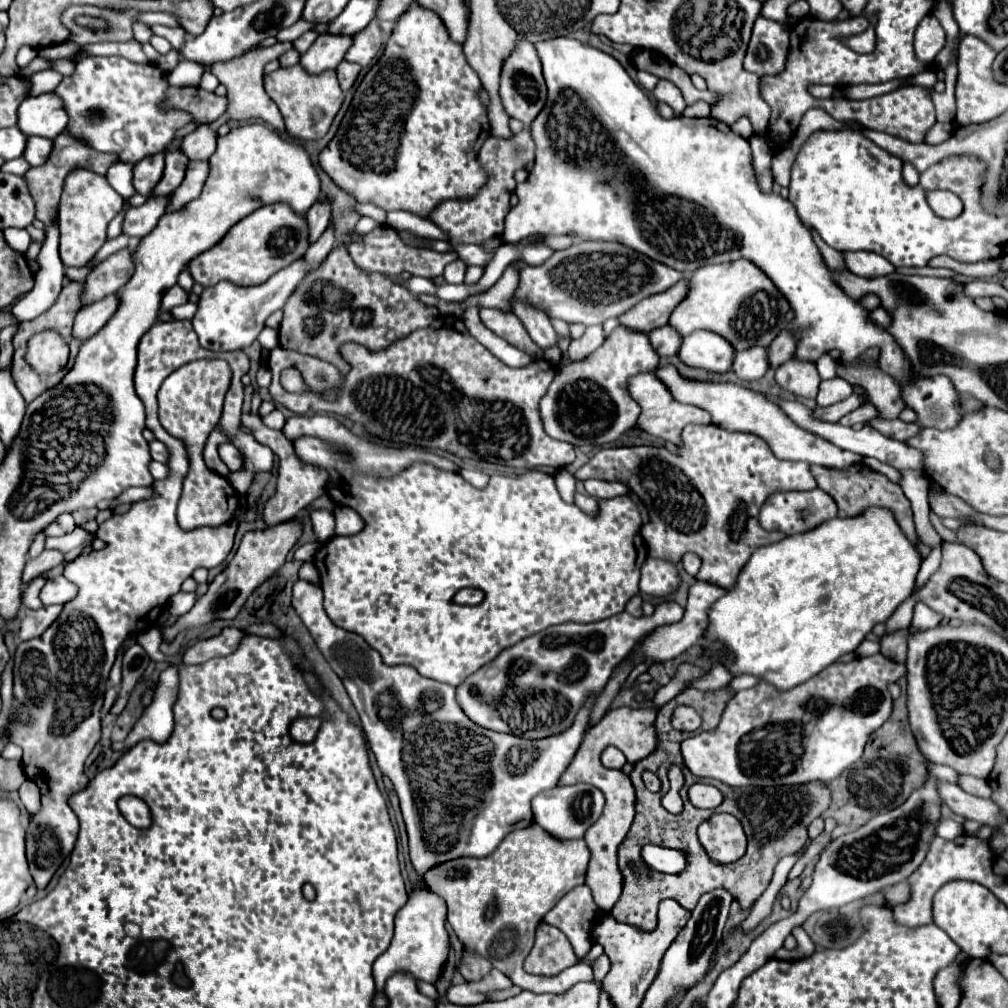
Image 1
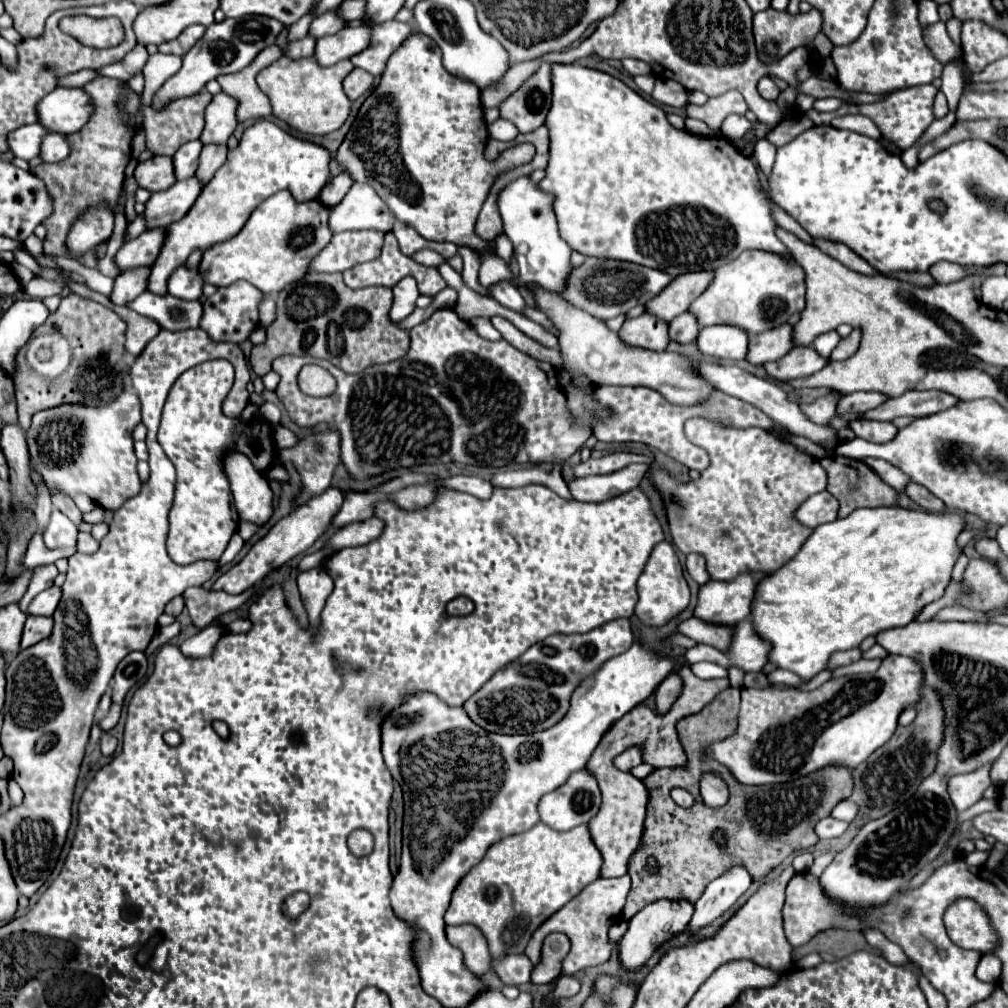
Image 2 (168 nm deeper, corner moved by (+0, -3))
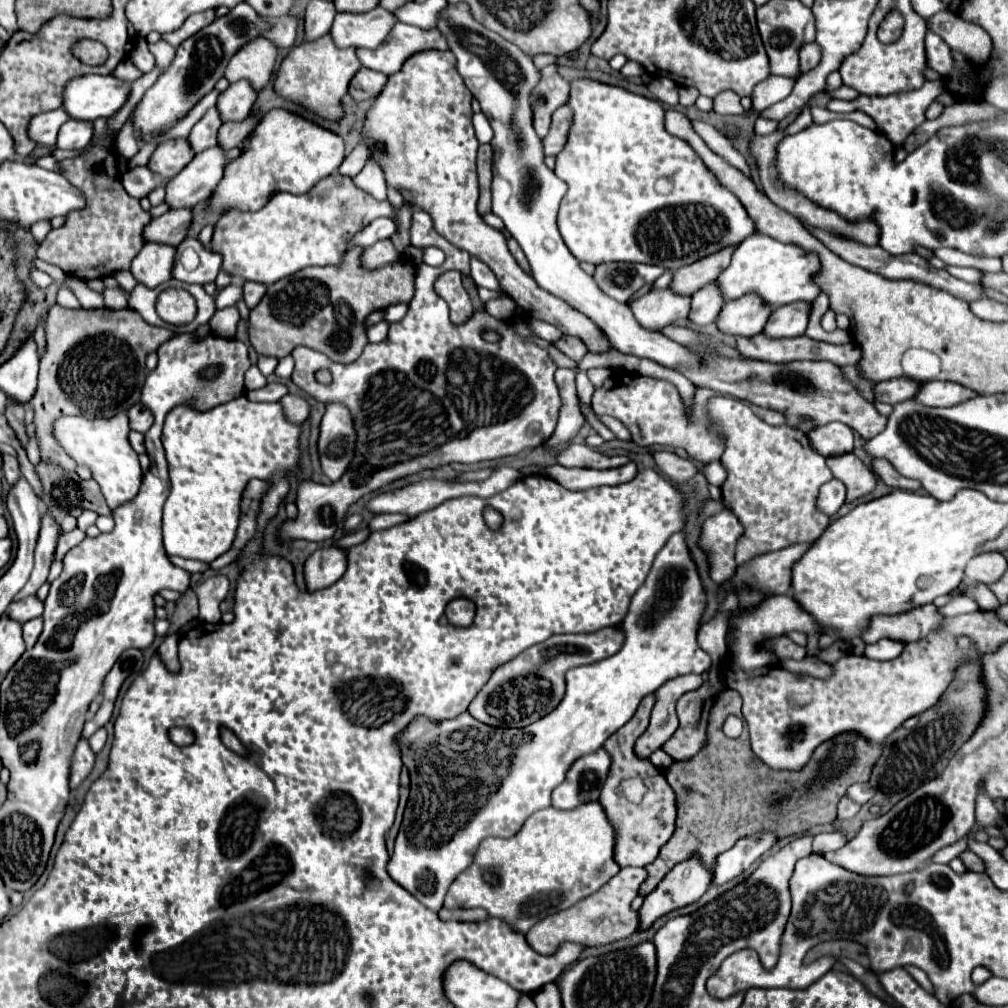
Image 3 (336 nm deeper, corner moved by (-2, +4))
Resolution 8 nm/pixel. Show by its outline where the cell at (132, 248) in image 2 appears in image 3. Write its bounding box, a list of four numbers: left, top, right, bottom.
[143,210,193,246]

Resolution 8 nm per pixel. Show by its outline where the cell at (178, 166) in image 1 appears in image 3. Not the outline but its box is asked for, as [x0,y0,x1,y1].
[189,106,223,152]

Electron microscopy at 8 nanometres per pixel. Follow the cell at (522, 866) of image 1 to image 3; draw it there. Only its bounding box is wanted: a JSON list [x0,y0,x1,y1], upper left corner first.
[445,800,619,932]

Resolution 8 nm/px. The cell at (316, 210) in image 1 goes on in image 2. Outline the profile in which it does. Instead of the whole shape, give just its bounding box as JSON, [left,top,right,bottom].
[319,173,353,207]

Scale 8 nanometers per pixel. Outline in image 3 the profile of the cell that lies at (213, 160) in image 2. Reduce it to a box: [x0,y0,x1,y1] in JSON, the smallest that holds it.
[219,112,259,150]

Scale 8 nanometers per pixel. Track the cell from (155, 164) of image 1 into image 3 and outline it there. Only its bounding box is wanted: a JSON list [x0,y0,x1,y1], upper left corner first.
[149,138,195,180]

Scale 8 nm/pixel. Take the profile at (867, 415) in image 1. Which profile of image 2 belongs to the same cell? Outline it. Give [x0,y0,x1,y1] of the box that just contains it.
[857,391,957,421]

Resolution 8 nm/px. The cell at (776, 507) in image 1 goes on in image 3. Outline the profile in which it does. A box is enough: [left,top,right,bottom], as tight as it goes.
[817,480,845,516]

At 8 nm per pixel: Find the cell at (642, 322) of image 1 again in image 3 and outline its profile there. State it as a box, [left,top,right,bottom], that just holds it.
[671,246,735,296]

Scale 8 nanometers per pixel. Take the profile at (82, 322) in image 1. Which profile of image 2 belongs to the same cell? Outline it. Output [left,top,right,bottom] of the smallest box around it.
[109,269,149,307]

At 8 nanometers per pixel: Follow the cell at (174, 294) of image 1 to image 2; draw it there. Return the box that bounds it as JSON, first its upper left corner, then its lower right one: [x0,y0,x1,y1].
[169,267,203,301]

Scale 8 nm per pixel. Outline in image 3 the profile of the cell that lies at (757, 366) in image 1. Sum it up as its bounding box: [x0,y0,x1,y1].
[763,302,811,338]

